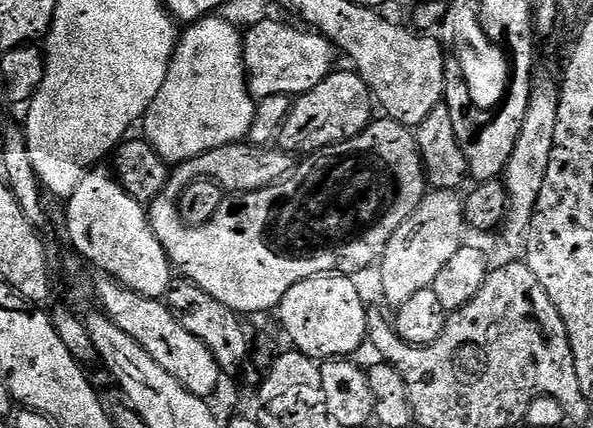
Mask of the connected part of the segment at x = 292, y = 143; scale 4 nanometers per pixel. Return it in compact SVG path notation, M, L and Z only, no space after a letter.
M334 71L330 73L328 79L323 83L319 83L319 87L315 87L310 93L300 94L292 102L289 115L281 128L279 138L280 148L284 149L286 153L290 155L298 155L297 153L308 155L328 145L338 145L341 141L358 137L368 127L369 122L374 120L375 98L373 93L358 73L355 71L348 72L340 73L340 71Z

